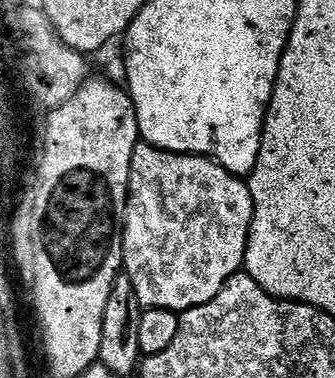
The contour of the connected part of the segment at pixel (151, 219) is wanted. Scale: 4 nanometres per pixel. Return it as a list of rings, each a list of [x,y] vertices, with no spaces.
[[[143,142],[136,145],[134,158],[130,162],[130,186],[128,187],[128,208],[124,212],[124,266],[123,275],[130,278],[134,285],[135,296],[145,308],[170,309],[179,314],[194,306],[202,306],[222,290],[222,286],[244,266],[244,255],[248,245],[250,226],[254,218],[254,202],[247,183],[241,177],[230,174],[221,164],[206,156],[184,156],[180,152],[167,152]]]

